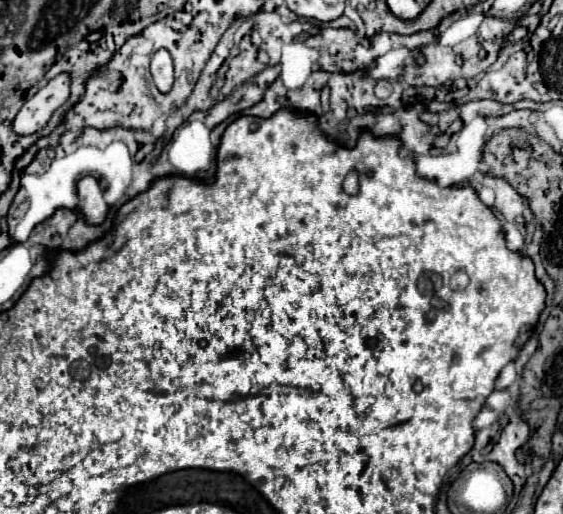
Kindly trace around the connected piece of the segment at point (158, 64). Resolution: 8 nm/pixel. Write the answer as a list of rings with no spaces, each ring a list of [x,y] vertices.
[[[159,49],[151,57],[151,75],[155,79],[155,85],[159,91],[167,93],[173,85],[173,61],[167,49]]]

